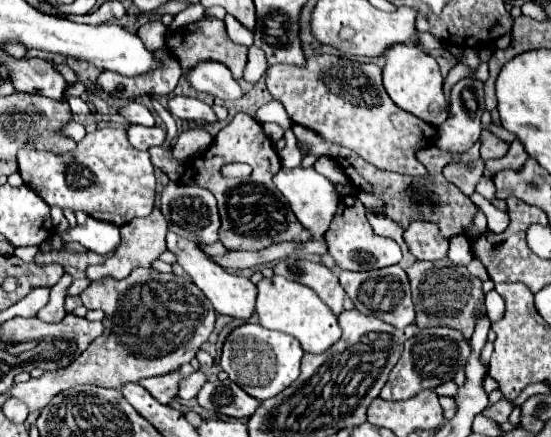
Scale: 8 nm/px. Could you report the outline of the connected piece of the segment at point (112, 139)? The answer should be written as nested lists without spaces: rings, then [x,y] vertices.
[[[97,129],[77,145],[73,153],[55,155],[51,151],[25,151],[17,155],[19,173],[51,207],[85,211],[95,219],[123,225],[135,217],[145,217],[155,205],[155,173],[147,151],[135,149],[125,129]]]

